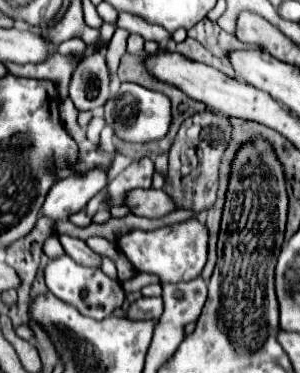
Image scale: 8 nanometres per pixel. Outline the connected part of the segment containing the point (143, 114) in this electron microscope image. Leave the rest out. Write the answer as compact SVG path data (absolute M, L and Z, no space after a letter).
M121 83L119 91L105 105L105 121L123 141L145 143L161 139L171 123L171 103L163 93L149 91L137 83Z

